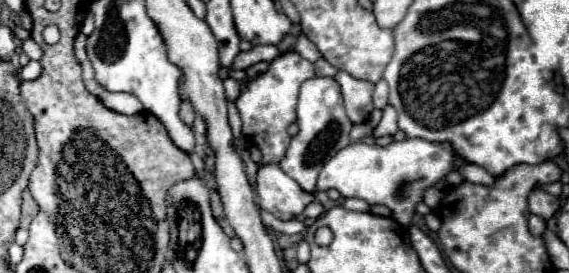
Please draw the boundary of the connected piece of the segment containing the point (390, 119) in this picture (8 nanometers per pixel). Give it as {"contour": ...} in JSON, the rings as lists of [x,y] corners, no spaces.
{"contour":[[[386,106],[382,120],[376,126],[376,130],[374,130],[374,136],[380,138],[384,134],[396,134],[396,132],[398,132],[398,126],[396,126],[396,110],[392,110],[392,106]]]}

